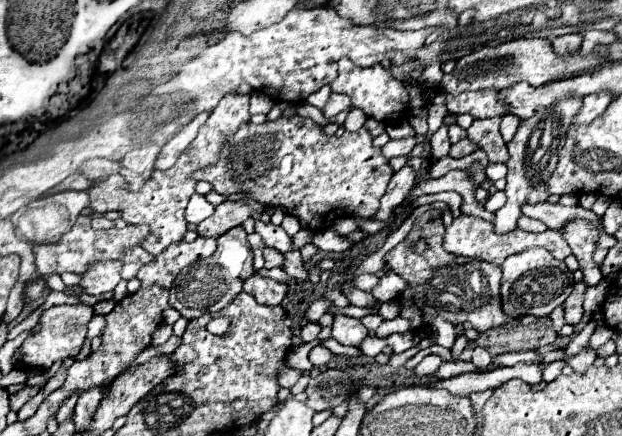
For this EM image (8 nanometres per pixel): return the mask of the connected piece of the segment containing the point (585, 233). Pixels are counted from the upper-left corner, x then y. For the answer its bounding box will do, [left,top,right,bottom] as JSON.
[561,222,603,286]

